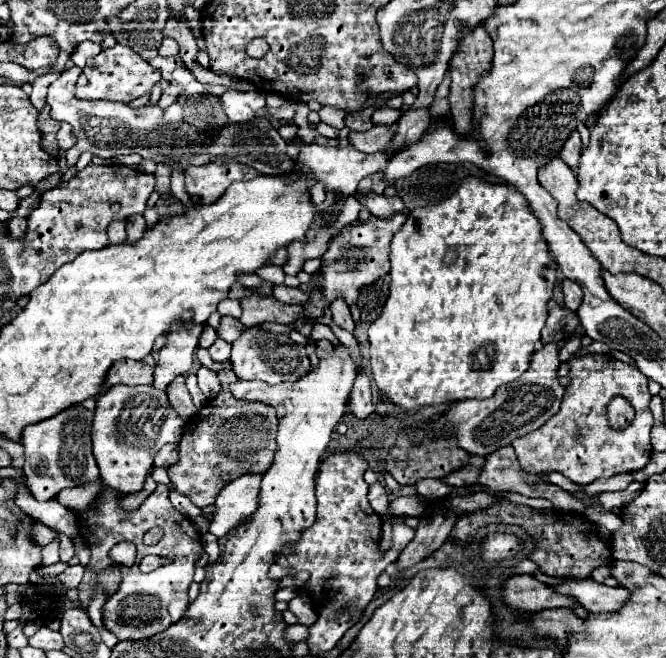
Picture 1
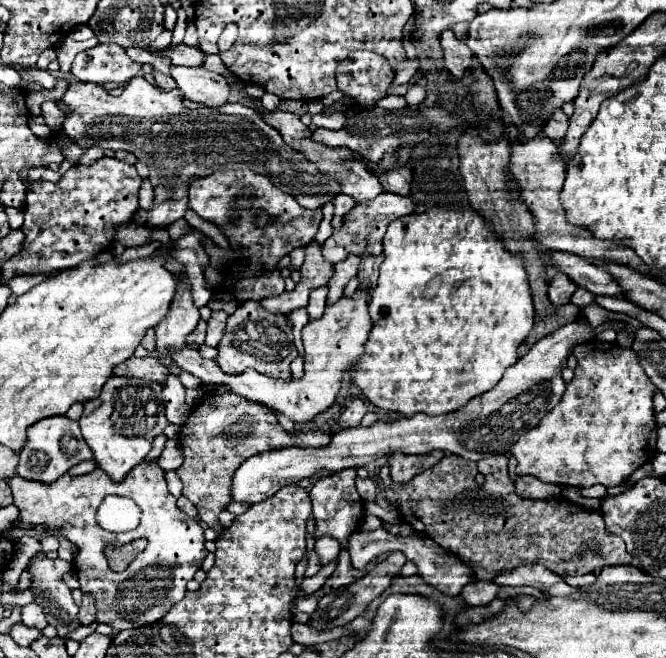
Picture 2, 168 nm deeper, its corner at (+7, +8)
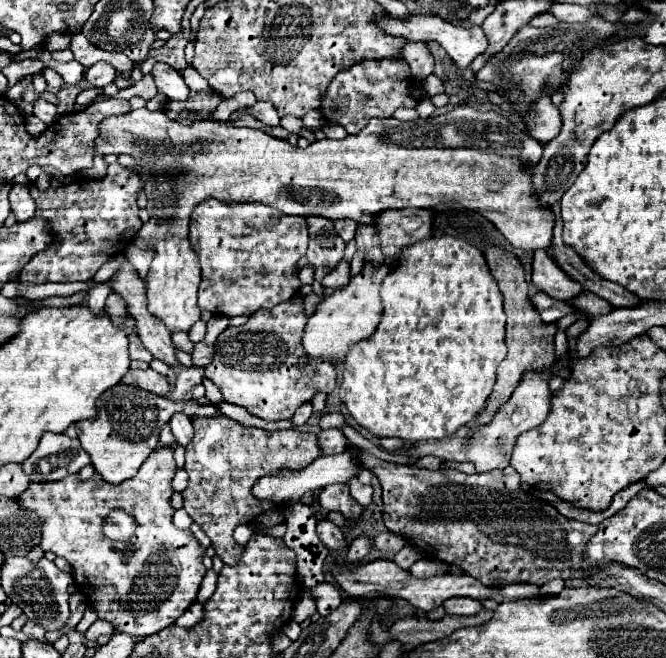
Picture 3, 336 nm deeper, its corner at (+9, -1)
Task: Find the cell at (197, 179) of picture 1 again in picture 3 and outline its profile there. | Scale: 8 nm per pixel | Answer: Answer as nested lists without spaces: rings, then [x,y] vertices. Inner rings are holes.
[[[207,199],[207,203],[199,203],[199,207],[195,207],[191,215],[189,239],[201,261],[202,280],[198,290],[198,306],[201,311],[209,311],[213,315],[225,315],[225,317],[253,315],[259,309],[271,309],[283,303],[283,299],[291,299],[301,287],[301,281],[297,277],[299,259],[305,255],[309,241],[307,223],[303,217],[289,217],[261,203],[227,205],[216,199]],[[287,245],[291,245],[291,251],[297,253],[297,261],[273,259],[277,257],[275,253],[281,253],[281,249],[287,249]]]

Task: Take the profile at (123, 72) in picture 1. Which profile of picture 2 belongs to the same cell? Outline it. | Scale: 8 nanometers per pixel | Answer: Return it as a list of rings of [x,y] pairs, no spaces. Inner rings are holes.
[[[97,44],[75,56],[71,74],[81,82],[123,84],[133,76],[141,76],[143,66],[133,62],[117,44]]]

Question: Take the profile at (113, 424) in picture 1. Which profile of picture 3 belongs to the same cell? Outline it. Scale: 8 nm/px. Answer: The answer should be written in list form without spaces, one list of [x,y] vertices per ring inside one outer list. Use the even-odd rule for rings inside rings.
[[[117,383],[107,389],[101,397],[113,397],[107,405],[97,411],[93,419],[85,419],[75,423],[79,441],[83,449],[91,457],[91,465],[95,471],[111,485],[119,485],[125,479],[131,479],[141,463],[151,455],[151,451],[159,445],[159,431],[173,415],[173,403],[167,397],[157,397],[147,393],[145,389],[131,387],[125,383]]]

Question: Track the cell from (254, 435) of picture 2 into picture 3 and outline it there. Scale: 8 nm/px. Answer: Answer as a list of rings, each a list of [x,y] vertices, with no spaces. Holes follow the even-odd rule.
[[[221,415],[221,417],[191,417],[193,427],[195,427],[195,437],[193,441],[185,447],[185,471],[189,475],[189,487],[183,491],[185,499],[185,511],[191,515],[191,519],[207,533],[211,539],[211,545],[221,557],[225,565],[237,565],[239,557],[243,553],[243,545],[235,543],[233,539],[233,529],[237,525],[251,524],[253,517],[259,514],[263,507],[264,512],[273,511],[277,508],[271,501],[261,501],[253,495],[253,485],[257,479],[263,475],[275,475],[283,469],[299,471],[307,467],[311,461],[319,457],[319,447],[317,447],[317,435],[299,431],[299,429],[287,429],[287,431],[263,431],[263,429],[253,429],[253,427],[243,427],[237,421]]]

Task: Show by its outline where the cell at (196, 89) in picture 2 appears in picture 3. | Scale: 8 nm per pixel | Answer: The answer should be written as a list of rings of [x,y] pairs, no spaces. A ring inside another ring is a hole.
[[[155,63],[155,67],[151,69],[151,75],[155,79],[157,91],[167,95],[167,99],[185,101],[189,97],[189,87],[185,85],[183,77],[167,63]]]

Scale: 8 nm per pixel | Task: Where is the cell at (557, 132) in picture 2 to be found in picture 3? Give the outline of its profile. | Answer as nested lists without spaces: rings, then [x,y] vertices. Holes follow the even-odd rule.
[[[541,95],[533,103],[533,107],[527,109],[523,119],[525,119],[525,127],[527,127],[529,135],[541,143],[551,141],[561,129],[559,109],[551,103],[549,95]]]

